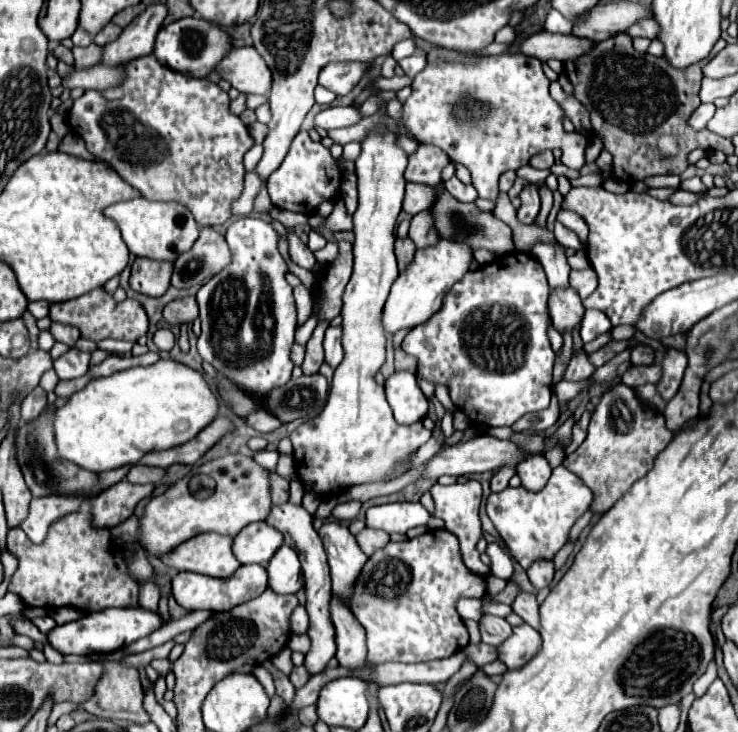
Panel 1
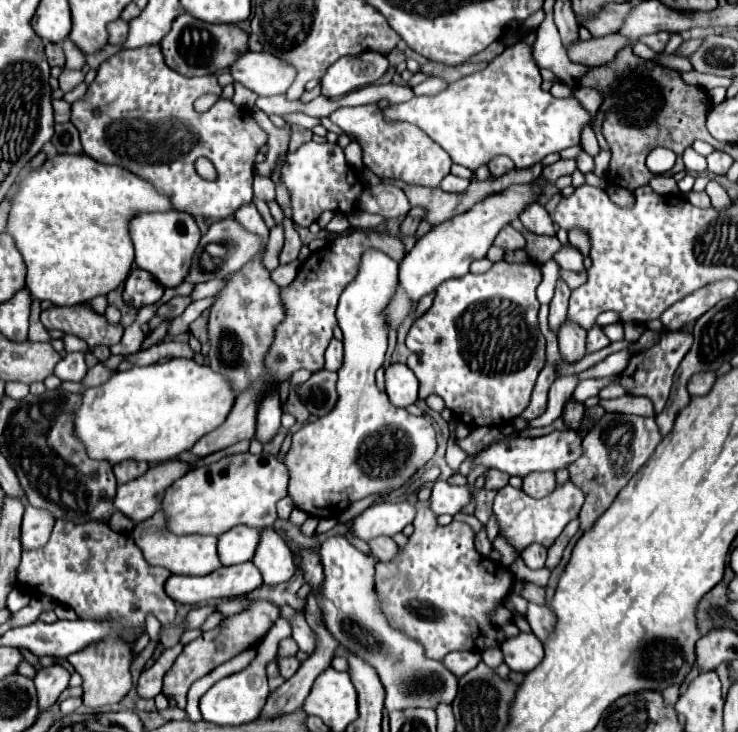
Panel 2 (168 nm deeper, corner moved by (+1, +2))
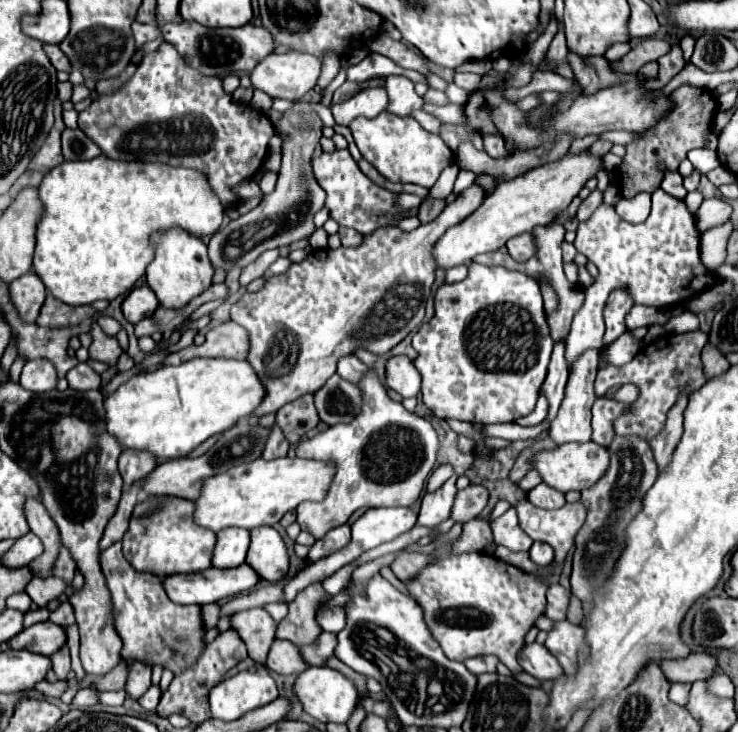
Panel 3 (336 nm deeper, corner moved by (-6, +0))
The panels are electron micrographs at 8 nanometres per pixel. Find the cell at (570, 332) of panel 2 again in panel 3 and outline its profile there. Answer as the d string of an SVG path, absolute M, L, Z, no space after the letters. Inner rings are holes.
M587 351L579 357L579 361L573 363L571 369L571 377L567 381L565 387L565 399L559 407L557 417L553 419L551 427L549 427L549 437L555 441L555 445L563 445L563 443L571 443L571 441L589 441L591 439L591 405L595 401L595 393L593 393L593 381L599 369L599 351Z

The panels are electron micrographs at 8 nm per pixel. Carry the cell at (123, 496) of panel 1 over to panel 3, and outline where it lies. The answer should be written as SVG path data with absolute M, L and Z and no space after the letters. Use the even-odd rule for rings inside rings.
M241 419L237 425L233 425L225 433L221 433L219 441L205 455L201 455L197 459L183 457L183 459L171 459L171 461L161 463L147 477L147 483L143 487L143 493L147 493L147 495L151 495L151 493L153 495L175 495L175 497L195 499L195 497L199 497L199 487L203 485L203 481L207 477L225 473L233 465L243 465L247 461L259 459L261 453L263 453L263 449L265 449L265 443L267 443L269 433L271 433L271 427L261 427L259 423L257 425L251 425L247 419Z

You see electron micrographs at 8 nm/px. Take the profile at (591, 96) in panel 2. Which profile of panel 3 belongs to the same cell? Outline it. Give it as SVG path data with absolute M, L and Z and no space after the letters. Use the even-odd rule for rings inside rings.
M673 45L671 51L667 55L663 55L659 59L659 76L656 80L648 80L641 85L643 89L657 90L665 87L681 69L685 67L685 59L683 59L683 51L679 45Z

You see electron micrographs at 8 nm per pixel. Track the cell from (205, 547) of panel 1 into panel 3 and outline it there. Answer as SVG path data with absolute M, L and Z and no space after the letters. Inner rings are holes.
M141 497L133 507L129 529L123 537L123 555L131 565L139 571L155 573L155 575L173 575L173 573L193 573L211 567L211 557L215 549L217 535L201 525L195 525L193 519L195 501L183 501L181 497Z

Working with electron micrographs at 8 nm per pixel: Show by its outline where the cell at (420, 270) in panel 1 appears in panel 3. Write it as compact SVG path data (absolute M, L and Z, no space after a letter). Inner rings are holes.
M589 149L581 151L581 153L567 153L563 155L559 161L553 161L551 165L541 165L541 169L531 169L523 175L519 175L515 181L503 181L499 183L499 187L493 191L493 195L487 195L483 205L469 215L465 221L461 221L459 225L451 227L433 247L433 257L437 261L437 267L443 269L451 269L455 265L461 263L471 263L475 255L479 253L487 253L487 251L497 251L499 247L503 247L511 237L533 231L539 225L549 225L563 209L569 207L569 203L573 201L573 197L585 187L585 183L597 175L597 171L603 167L603 157L593 155Z

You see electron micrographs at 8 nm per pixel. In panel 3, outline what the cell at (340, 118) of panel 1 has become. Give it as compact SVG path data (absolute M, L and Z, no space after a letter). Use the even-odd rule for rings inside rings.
M381 113L375 119L359 117L351 125L353 139L361 155L389 181L393 183L415 183L423 187L433 187L439 173L453 161L451 149L445 141L429 131L425 131L413 117L397 117L391 113Z

